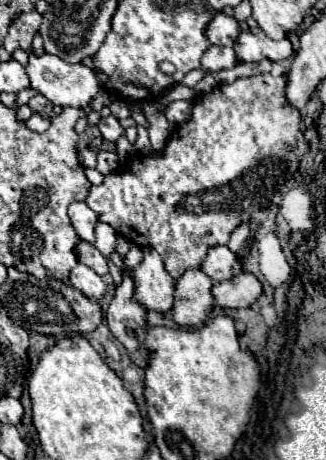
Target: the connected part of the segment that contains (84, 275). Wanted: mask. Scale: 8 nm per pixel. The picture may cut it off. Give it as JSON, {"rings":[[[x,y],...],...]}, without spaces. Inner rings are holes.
{"rings":[[[77,263],[73,269],[71,269],[71,285],[75,289],[79,289],[83,295],[87,295],[89,299],[101,299],[105,295],[105,283],[101,281],[101,277],[91,271],[87,265],[83,263]]]}

